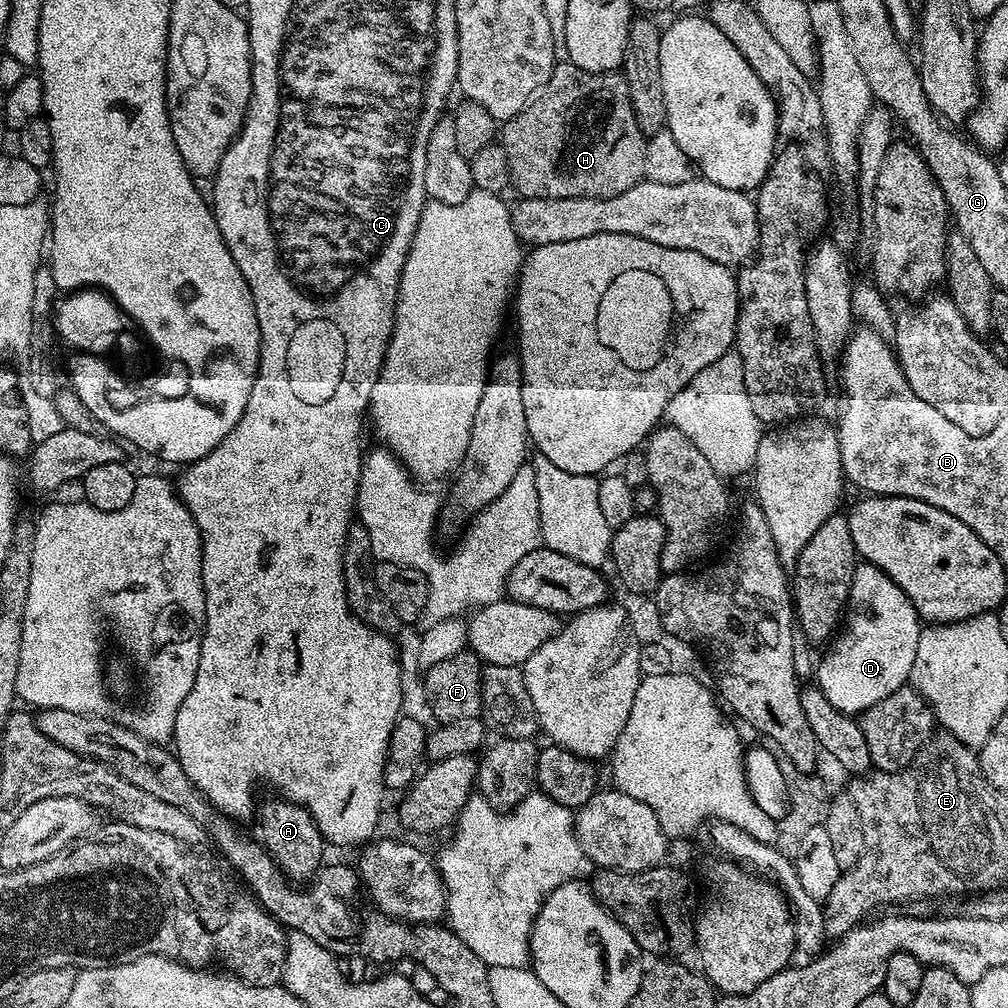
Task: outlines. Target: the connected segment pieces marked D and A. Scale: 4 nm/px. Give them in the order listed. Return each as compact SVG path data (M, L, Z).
M867 562L857 563L855 570L852 571L850 594L846 605L846 623L831 641L832 649L821 655L820 665L815 672L815 683L822 690L822 694L830 698L830 706L842 710L847 716L855 717L870 706L882 702L882 698L894 694L894 690L903 688L909 683L908 675L914 666L914 653L918 650L921 631L920 615L916 613L904 591L885 572L878 570L878 566Z
M272 798L264 809L261 807L260 825L254 831L255 839L264 845L264 849L272 856L272 861L288 875L293 882L308 882L320 871L324 860L326 841L318 830L314 818L306 809L291 804L283 798Z

